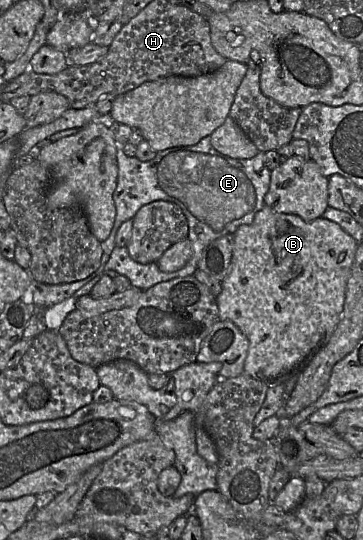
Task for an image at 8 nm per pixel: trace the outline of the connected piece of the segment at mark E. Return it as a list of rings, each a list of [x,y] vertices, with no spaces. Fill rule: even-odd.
[[[206,136],[196,145],[172,147],[157,152],[155,158],[149,161],[140,161],[136,156],[128,157],[121,145],[118,145],[116,155],[118,179],[113,193],[116,216],[109,237],[101,242],[102,257],[99,268],[85,279],[72,283],[49,285],[37,282],[33,292],[33,304],[36,308],[46,309],[70,298],[94,277],[104,275],[105,270],[114,270],[126,276],[132,286],[141,290],[149,289],[163,281],[193,275],[208,244],[224,235],[234,234],[241,225],[250,224],[255,214],[265,206],[264,197],[269,190],[271,176],[271,170],[265,165],[265,152],[259,151],[250,159],[233,159],[217,151],[211,144],[210,136]],[[157,200],[177,204],[188,221],[192,256],[186,265],[177,271],[163,272],[156,262],[138,263],[130,257],[126,246],[115,246],[120,225],[133,219],[142,206]]]

